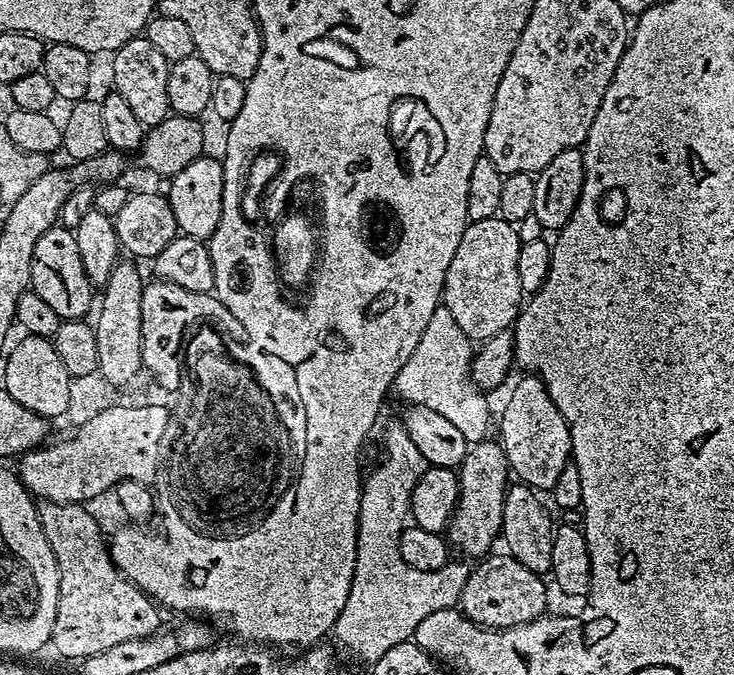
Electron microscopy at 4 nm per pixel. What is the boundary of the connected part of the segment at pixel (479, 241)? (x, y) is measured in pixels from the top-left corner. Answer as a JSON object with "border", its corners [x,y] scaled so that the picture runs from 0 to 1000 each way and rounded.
{"border":[[[680,319],[661,326],[644,326],[634,335],[629,359],[624,359],[624,370],[619,370],[619,382],[613,382],[613,394],[608,400],[602,450],[613,459],[613,465],[619,465],[619,474],[624,483],[629,483],[629,495],[635,495],[639,504],[658,507],[673,501],[673,495],[693,490],[702,481],[715,437],[706,418],[708,364],[704,333],[696,332],[693,326],[683,326]]]}

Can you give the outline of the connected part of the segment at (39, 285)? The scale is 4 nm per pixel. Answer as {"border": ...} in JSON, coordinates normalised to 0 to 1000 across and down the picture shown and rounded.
{"border":[[[86,335],[71,336],[54,353],[45,370],[42,431],[63,447],[83,476],[114,474],[128,456],[128,422],[120,416],[117,400],[112,394],[112,376],[106,376],[106,359],[102,342]]]}

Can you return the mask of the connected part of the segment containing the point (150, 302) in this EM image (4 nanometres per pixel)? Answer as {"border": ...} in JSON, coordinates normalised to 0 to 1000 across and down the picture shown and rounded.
{"border":[[[207,412],[200,416],[196,422],[196,428],[193,430],[193,530],[191,532],[191,538],[193,541],[195,550],[198,553],[203,551],[204,556],[213,561],[213,569],[218,575],[225,575],[226,579],[238,582],[241,576],[245,573],[245,551],[248,557],[248,547],[253,539],[253,523],[256,520],[256,507],[262,502],[262,498],[266,496],[268,490],[279,483],[287,483],[294,489],[307,489],[305,486],[317,486],[323,484],[322,473],[316,470],[313,465],[313,459],[308,459],[308,453],[301,447],[301,444],[294,443],[293,437],[279,436],[277,433],[266,433],[264,430],[253,430],[248,424],[243,424],[237,418],[232,418],[230,415],[221,415],[217,412]]]}

